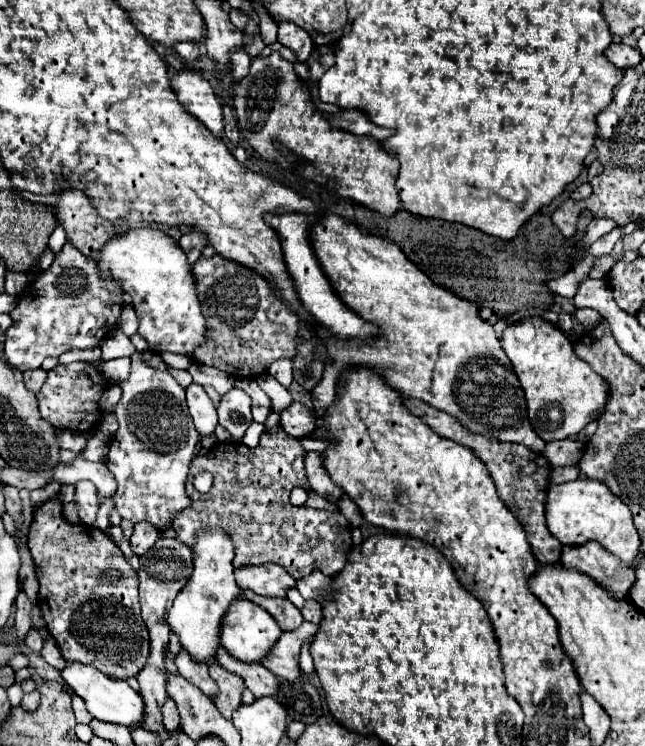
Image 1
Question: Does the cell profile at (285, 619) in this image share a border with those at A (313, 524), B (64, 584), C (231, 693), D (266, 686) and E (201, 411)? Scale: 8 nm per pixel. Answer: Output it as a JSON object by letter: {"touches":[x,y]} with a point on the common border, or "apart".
{"A":"apart","B":"apart","C":"apart","D":"apart","E":"apart"}

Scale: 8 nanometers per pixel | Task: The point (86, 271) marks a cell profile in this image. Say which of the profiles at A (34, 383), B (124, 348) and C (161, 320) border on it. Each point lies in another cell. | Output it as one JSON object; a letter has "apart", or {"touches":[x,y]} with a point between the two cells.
{"A":{"touches":[31,369]},"B":{"touches":[106,335]},"C":{"touches":[107,278]}}

